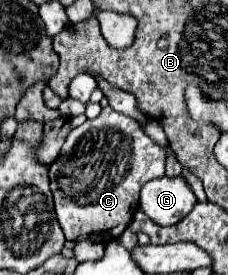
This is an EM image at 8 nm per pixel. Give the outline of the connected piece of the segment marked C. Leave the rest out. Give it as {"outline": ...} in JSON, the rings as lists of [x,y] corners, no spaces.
{"outline":[[[111,107],[75,127],[61,149],[63,155],[49,165],[49,179],[57,221],[71,241],[107,243],[117,239],[131,223],[141,187],[165,175],[163,149],[145,137],[135,119]]]}

